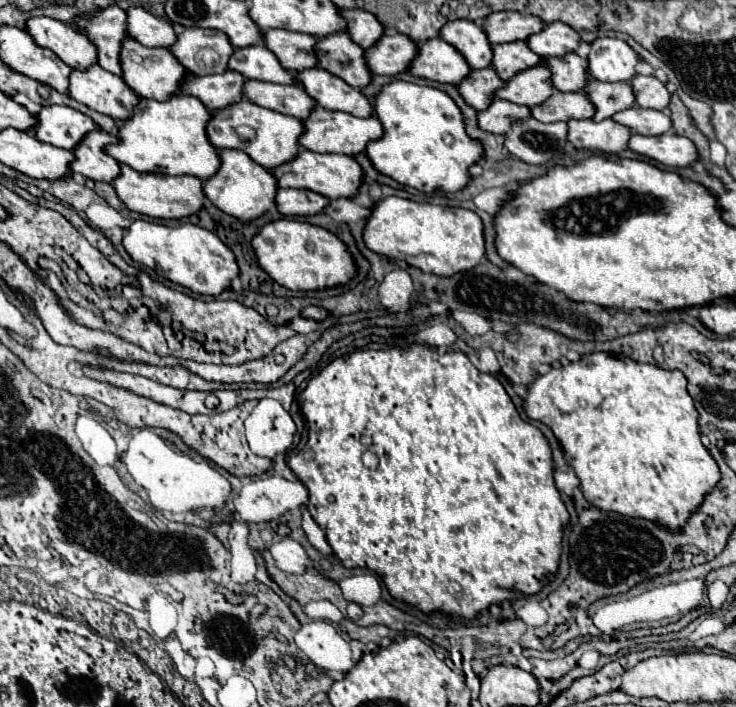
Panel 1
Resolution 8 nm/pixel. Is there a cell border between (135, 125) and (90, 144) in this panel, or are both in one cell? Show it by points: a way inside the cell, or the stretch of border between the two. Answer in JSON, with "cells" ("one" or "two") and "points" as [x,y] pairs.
{"cells":"two","points":[[110,157],[102,148],[105,148],[107,145],[113,145],[113,143],[119,143],[117,131],[119,131],[123,120]]}

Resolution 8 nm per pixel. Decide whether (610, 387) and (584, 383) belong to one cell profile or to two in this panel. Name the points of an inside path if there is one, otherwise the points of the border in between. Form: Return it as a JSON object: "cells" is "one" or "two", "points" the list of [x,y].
{"cells":"one","points":[[599,374]]}

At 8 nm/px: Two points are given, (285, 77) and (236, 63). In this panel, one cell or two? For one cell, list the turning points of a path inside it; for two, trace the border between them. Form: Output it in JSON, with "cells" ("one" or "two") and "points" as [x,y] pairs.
{"cells":"one","points":[[269,67],[257,55],[252,63]]}

